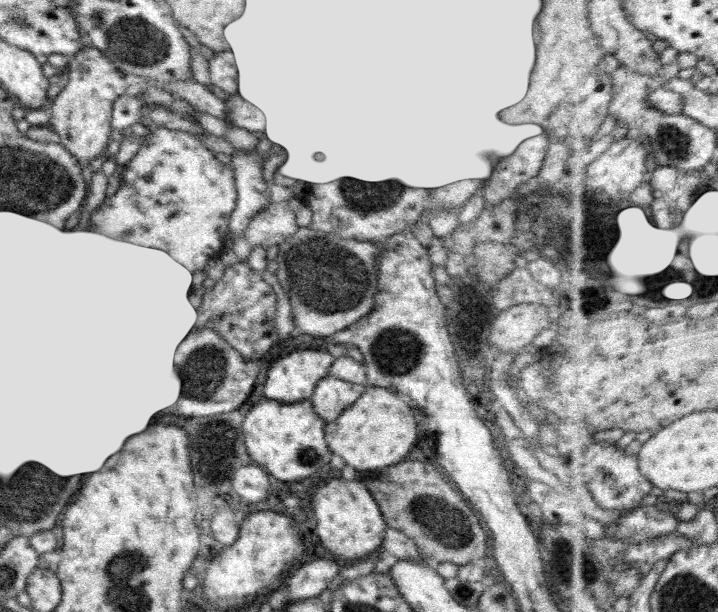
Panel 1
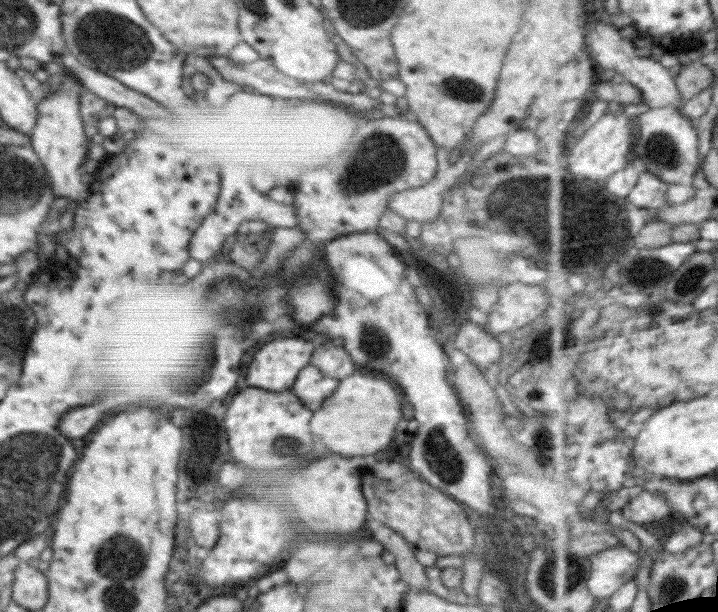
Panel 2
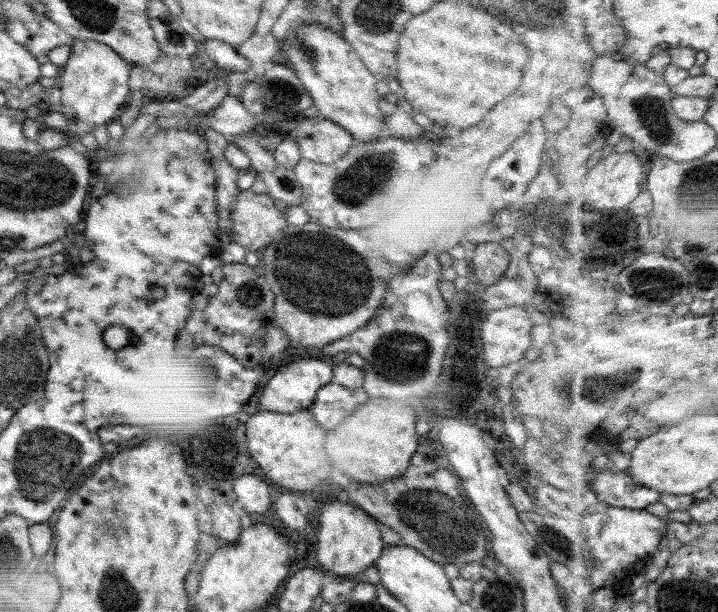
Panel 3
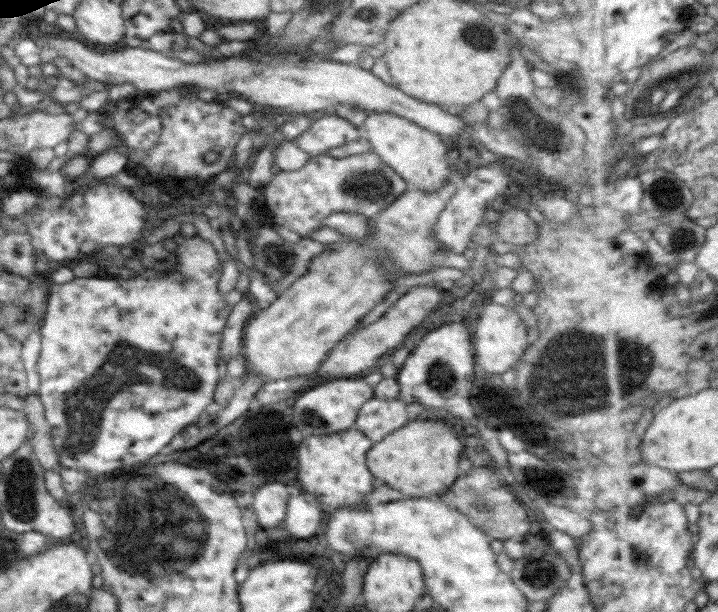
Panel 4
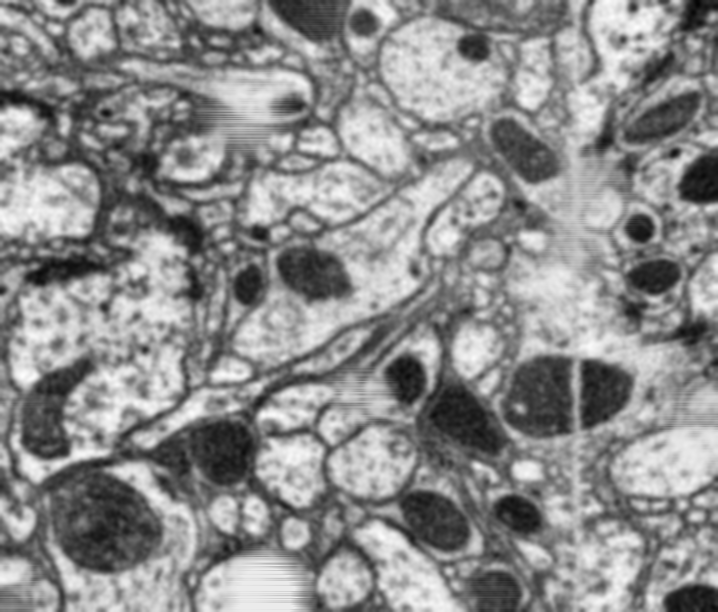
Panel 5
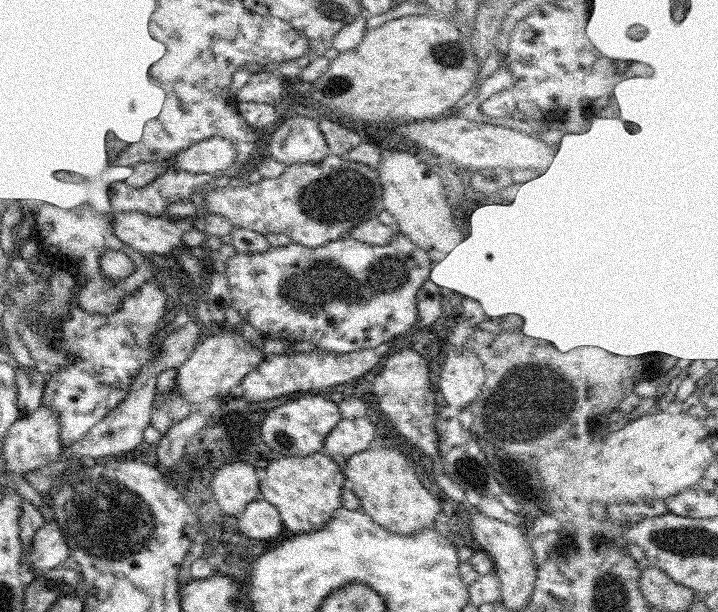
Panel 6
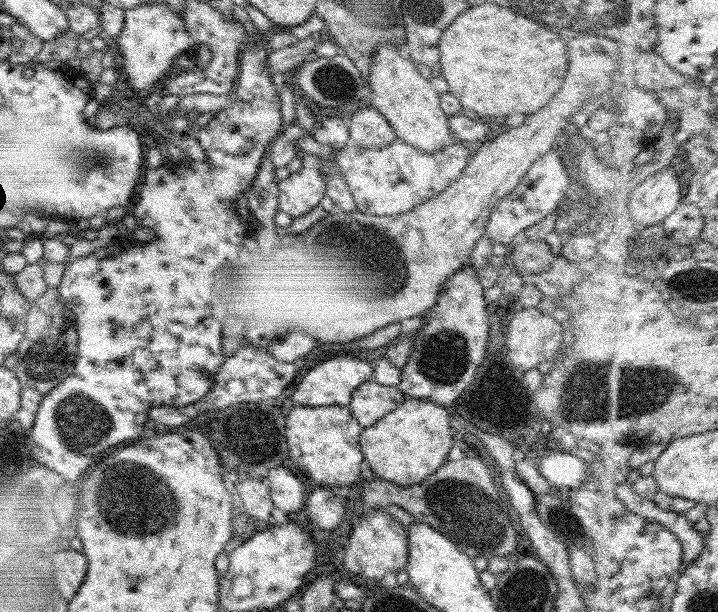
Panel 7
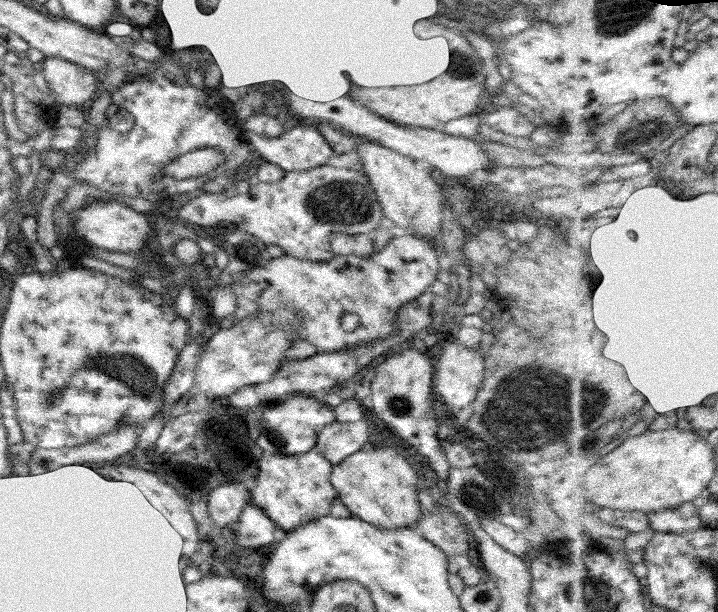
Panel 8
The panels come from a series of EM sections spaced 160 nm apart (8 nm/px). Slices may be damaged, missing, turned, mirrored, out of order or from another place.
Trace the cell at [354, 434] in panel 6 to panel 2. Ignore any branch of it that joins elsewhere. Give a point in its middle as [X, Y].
[312, 387]

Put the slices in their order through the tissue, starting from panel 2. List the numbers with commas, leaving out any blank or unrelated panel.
2, 1, 3, 7, 5, 4, 8, 6

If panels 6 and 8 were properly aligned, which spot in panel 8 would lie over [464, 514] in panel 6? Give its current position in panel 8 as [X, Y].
[457, 528]

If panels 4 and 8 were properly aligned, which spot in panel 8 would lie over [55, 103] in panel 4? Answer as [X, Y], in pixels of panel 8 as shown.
[39, 94]

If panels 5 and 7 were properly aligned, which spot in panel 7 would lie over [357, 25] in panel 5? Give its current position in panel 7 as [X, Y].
[412, 15]

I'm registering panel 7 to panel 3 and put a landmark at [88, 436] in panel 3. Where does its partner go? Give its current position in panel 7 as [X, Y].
[124, 412]

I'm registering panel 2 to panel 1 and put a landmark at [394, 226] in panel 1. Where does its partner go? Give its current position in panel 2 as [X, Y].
[372, 222]

